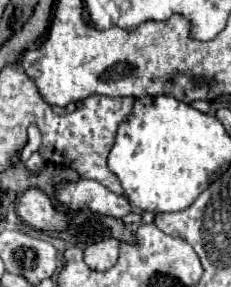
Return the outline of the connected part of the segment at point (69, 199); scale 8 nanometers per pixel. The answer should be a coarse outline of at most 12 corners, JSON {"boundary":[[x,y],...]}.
{"boundary":[[98,181],[58,185],[56,199],[70,213],[122,219],[132,211],[126,197]]}

